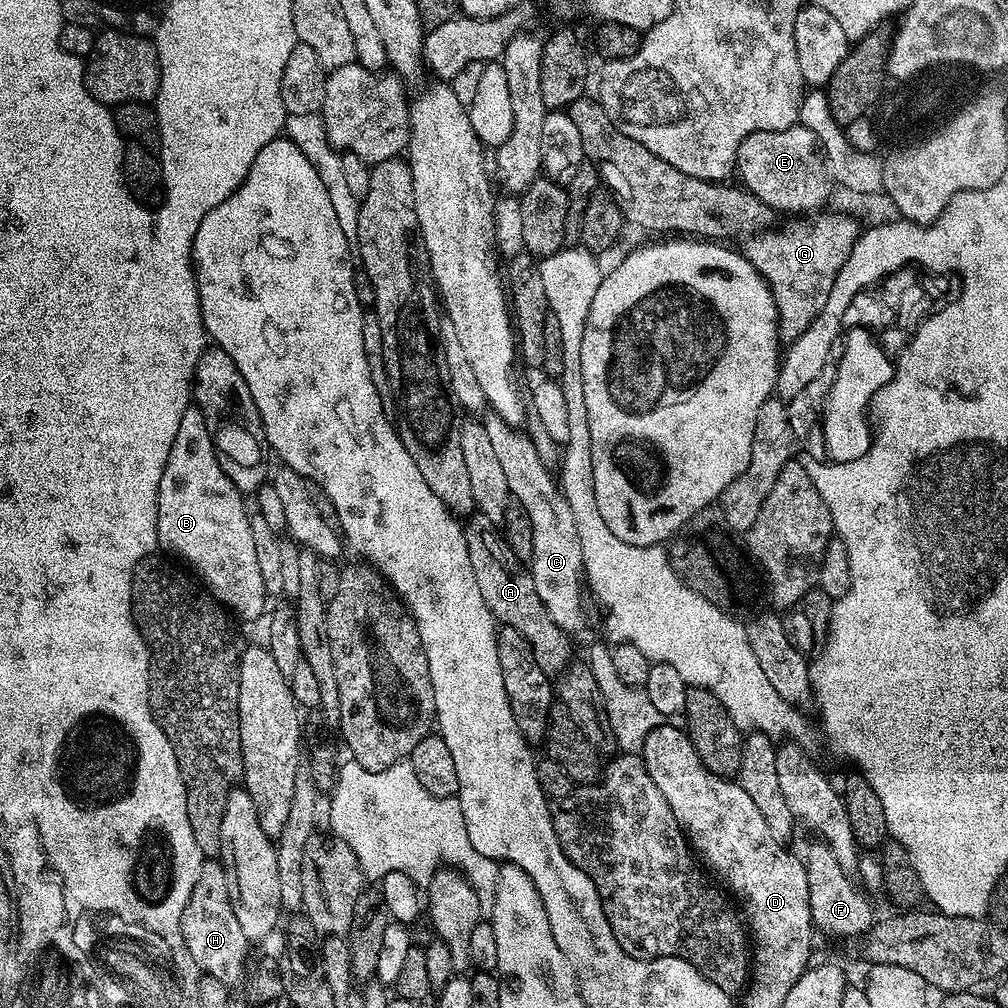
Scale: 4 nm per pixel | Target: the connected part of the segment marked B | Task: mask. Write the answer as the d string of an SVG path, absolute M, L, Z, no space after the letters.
M189 406L186 414L182 414L182 422L178 422L178 434L174 434L174 446L170 446L164 458L162 482L158 486L156 538L161 549L169 548L173 552L171 553L173 557L181 556L185 560L183 563L199 577L203 587L211 592L213 598L219 600L231 615L233 612L244 620L256 620L260 615L265 615L266 593L262 586L262 570L258 570L254 534L250 534L252 516L250 508L248 512L247 506L244 505L244 500L246 500L245 493L236 489L234 482L230 482L230 478L218 462L204 416L199 408Z

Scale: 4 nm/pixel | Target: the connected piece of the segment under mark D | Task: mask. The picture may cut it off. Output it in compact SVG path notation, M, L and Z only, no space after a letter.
M665 722L650 730L642 749L644 765L649 778L662 790L674 818L680 823L686 839L697 853L704 855L704 860L716 871L716 876L736 895L735 903L744 907L743 919L750 933L751 943L759 952L814 952L814 925L810 914L810 890L806 886L804 861L799 855L788 849L781 841L770 834L758 806L754 806L750 794L742 790L735 779L715 776L698 758L690 742L687 731L675 728L675 723Z

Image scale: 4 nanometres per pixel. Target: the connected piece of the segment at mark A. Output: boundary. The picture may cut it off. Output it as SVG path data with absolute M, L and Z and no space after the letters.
M473 511L463 521L462 527L466 546L470 550L470 566L474 566L474 578L478 578L478 590L482 590L482 598L488 609L503 627L518 630L518 634L526 638L532 651L530 659L542 671L549 674L563 673L569 667L568 659L572 656L569 633L563 632L546 612L546 606L542 606L538 590L534 590L534 578L525 561L513 554L501 529L490 522L486 514Z

